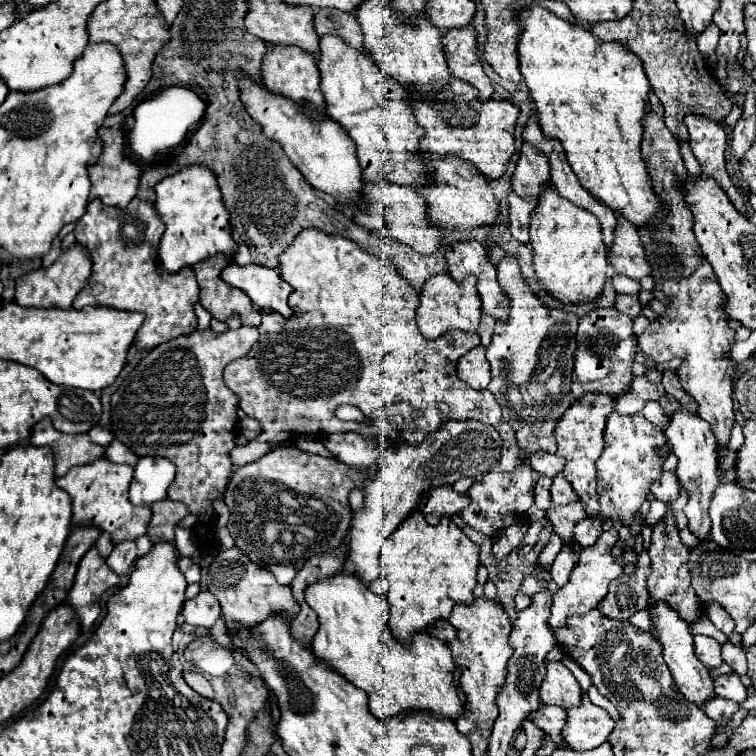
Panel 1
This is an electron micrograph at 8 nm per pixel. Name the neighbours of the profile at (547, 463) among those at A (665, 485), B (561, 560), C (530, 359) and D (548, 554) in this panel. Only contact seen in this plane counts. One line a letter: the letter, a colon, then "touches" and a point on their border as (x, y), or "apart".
A: apart
B: apart
C: touches (541, 451)
D: apart

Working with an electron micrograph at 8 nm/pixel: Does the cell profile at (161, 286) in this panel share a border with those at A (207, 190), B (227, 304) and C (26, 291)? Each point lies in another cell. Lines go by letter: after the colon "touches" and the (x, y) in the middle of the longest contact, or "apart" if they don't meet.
A: touches (159, 243)
B: touches (196, 281)
C: touches (89, 273)

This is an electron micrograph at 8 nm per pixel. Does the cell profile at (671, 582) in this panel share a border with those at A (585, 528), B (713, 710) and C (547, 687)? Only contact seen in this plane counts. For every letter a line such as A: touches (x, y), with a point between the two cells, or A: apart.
A: apart
B: apart
C: apart

